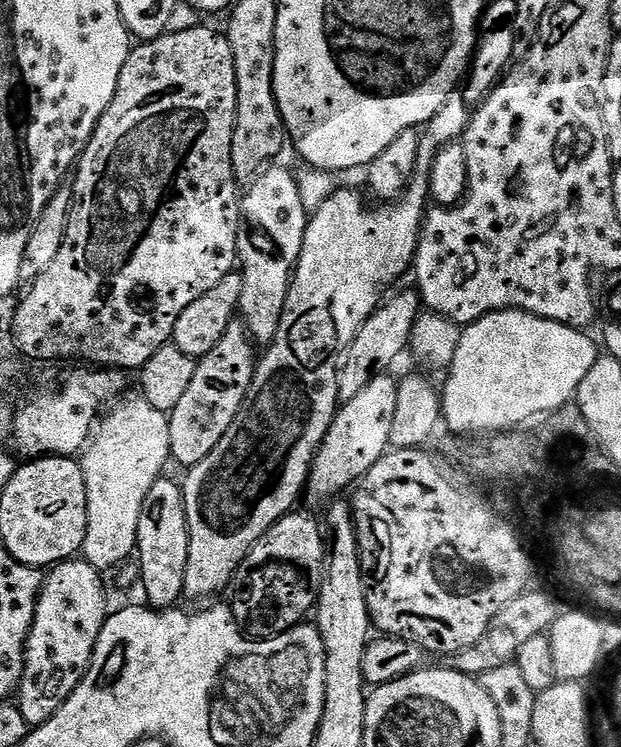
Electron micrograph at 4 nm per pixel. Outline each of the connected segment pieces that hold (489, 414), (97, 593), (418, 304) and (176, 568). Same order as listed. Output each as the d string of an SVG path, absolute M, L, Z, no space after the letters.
M491 312L482 318L478 318L472 324L467 325L461 331L457 352L454 354L452 364L446 369L448 381L445 382L444 388L442 387L442 420L446 428L448 424L447 431L452 434L507 432L509 429L519 429L521 426L527 425L529 422L535 421L545 414L558 411L560 407L575 397L576 391L582 386L582 378L586 378L586 374L590 374L590 366L594 366L594 362L598 358L597 341L595 344L588 335L587 331L571 328L570 326L559 324L546 318L538 318L529 312Z
M80 558L63 561L47 573L24 649L24 676L18 689L22 718L26 718L29 726L39 726L54 718L66 698L74 694L92 665L94 646L109 612L99 574Z
M415 291L400 292L393 300L385 299L380 307L372 313L372 317L368 319L358 330L358 334L354 338L354 342L350 342L350 346L344 351L344 358L340 361L340 373L338 374L338 390L340 391L340 400L346 401L355 398L361 390L366 390L366 386L374 379L374 377L387 373L388 368L400 356L400 351L409 347L409 340L412 337L412 325L415 324L417 317L422 312L422 301Z
M161 478L150 486L146 502L142 502L142 514L138 514L138 534L134 547L140 557L139 587L144 588L144 596L156 610L172 610L184 596L186 582L186 554L188 553L188 527L184 494L179 483L169 478Z

